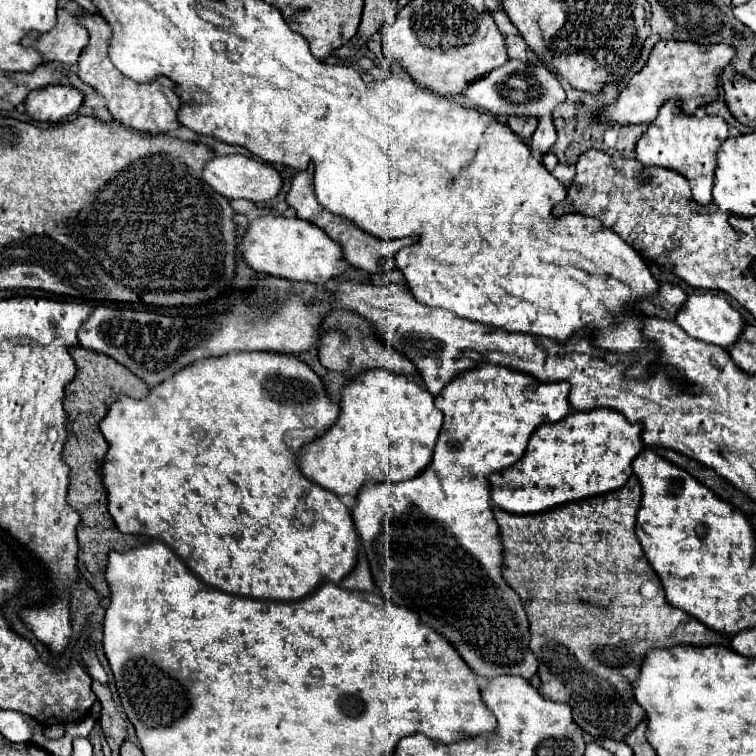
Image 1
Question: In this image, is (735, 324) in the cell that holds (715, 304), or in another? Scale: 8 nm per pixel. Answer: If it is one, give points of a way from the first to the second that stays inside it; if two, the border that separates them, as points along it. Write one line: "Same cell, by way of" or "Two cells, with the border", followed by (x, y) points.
Same cell, by way of (724, 325)

